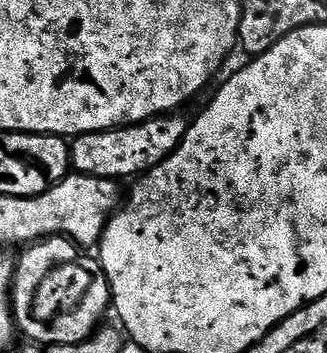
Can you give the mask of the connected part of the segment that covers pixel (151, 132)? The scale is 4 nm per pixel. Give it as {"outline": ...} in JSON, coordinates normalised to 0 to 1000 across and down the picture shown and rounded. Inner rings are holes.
{"outline":[[[547,323],[474,329],[428,351],[391,351],[382,363],[232,385],[214,399],[217,473],[245,499],[294,499],[355,516],[376,516],[385,499],[422,504],[547,419],[575,354],[575,343],[554,331]]]}

